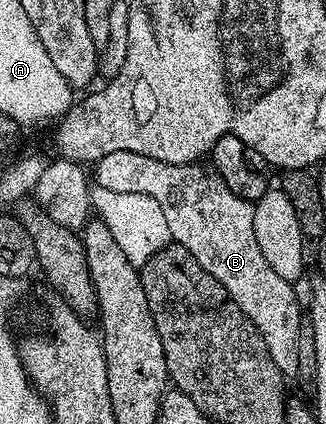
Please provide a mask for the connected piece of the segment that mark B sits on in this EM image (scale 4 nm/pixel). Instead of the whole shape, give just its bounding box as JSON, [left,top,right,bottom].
[93,151,304,379]

